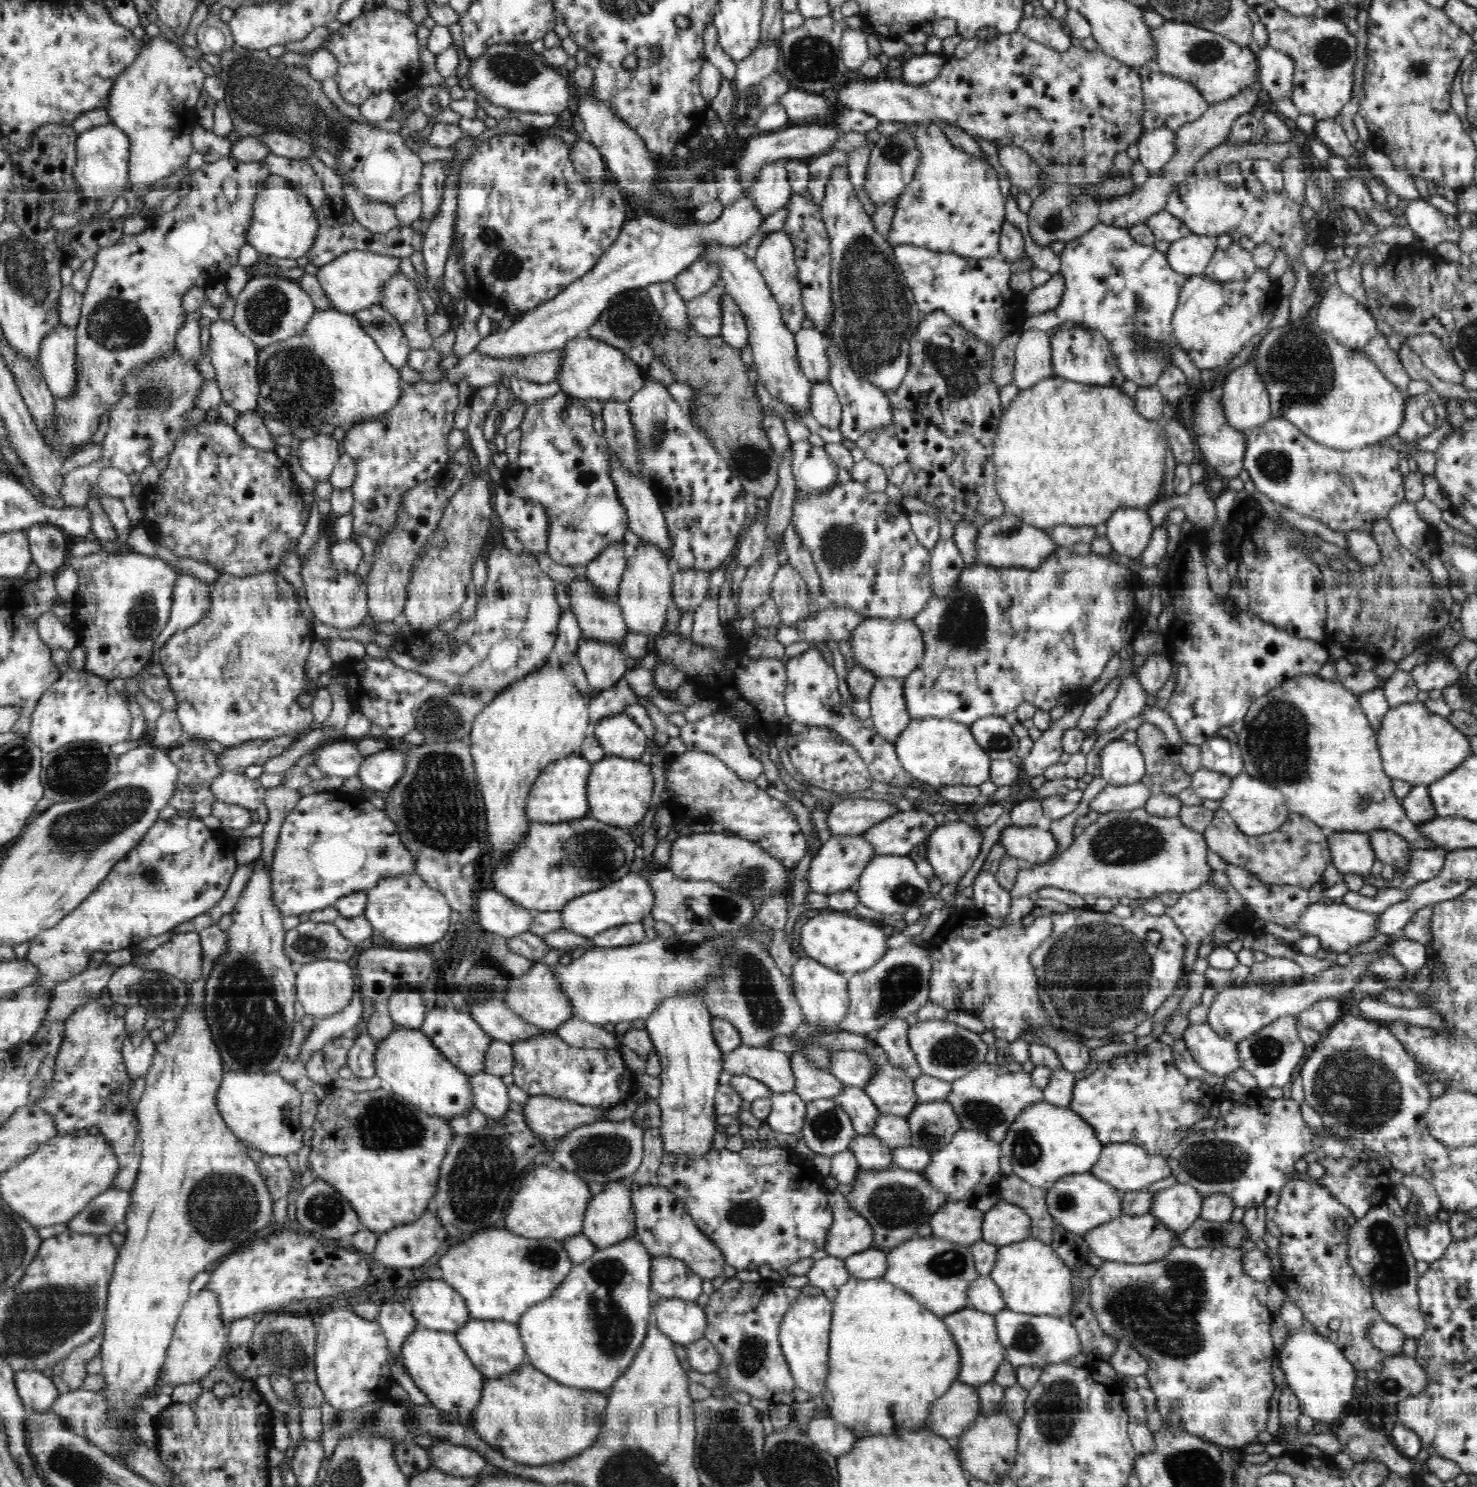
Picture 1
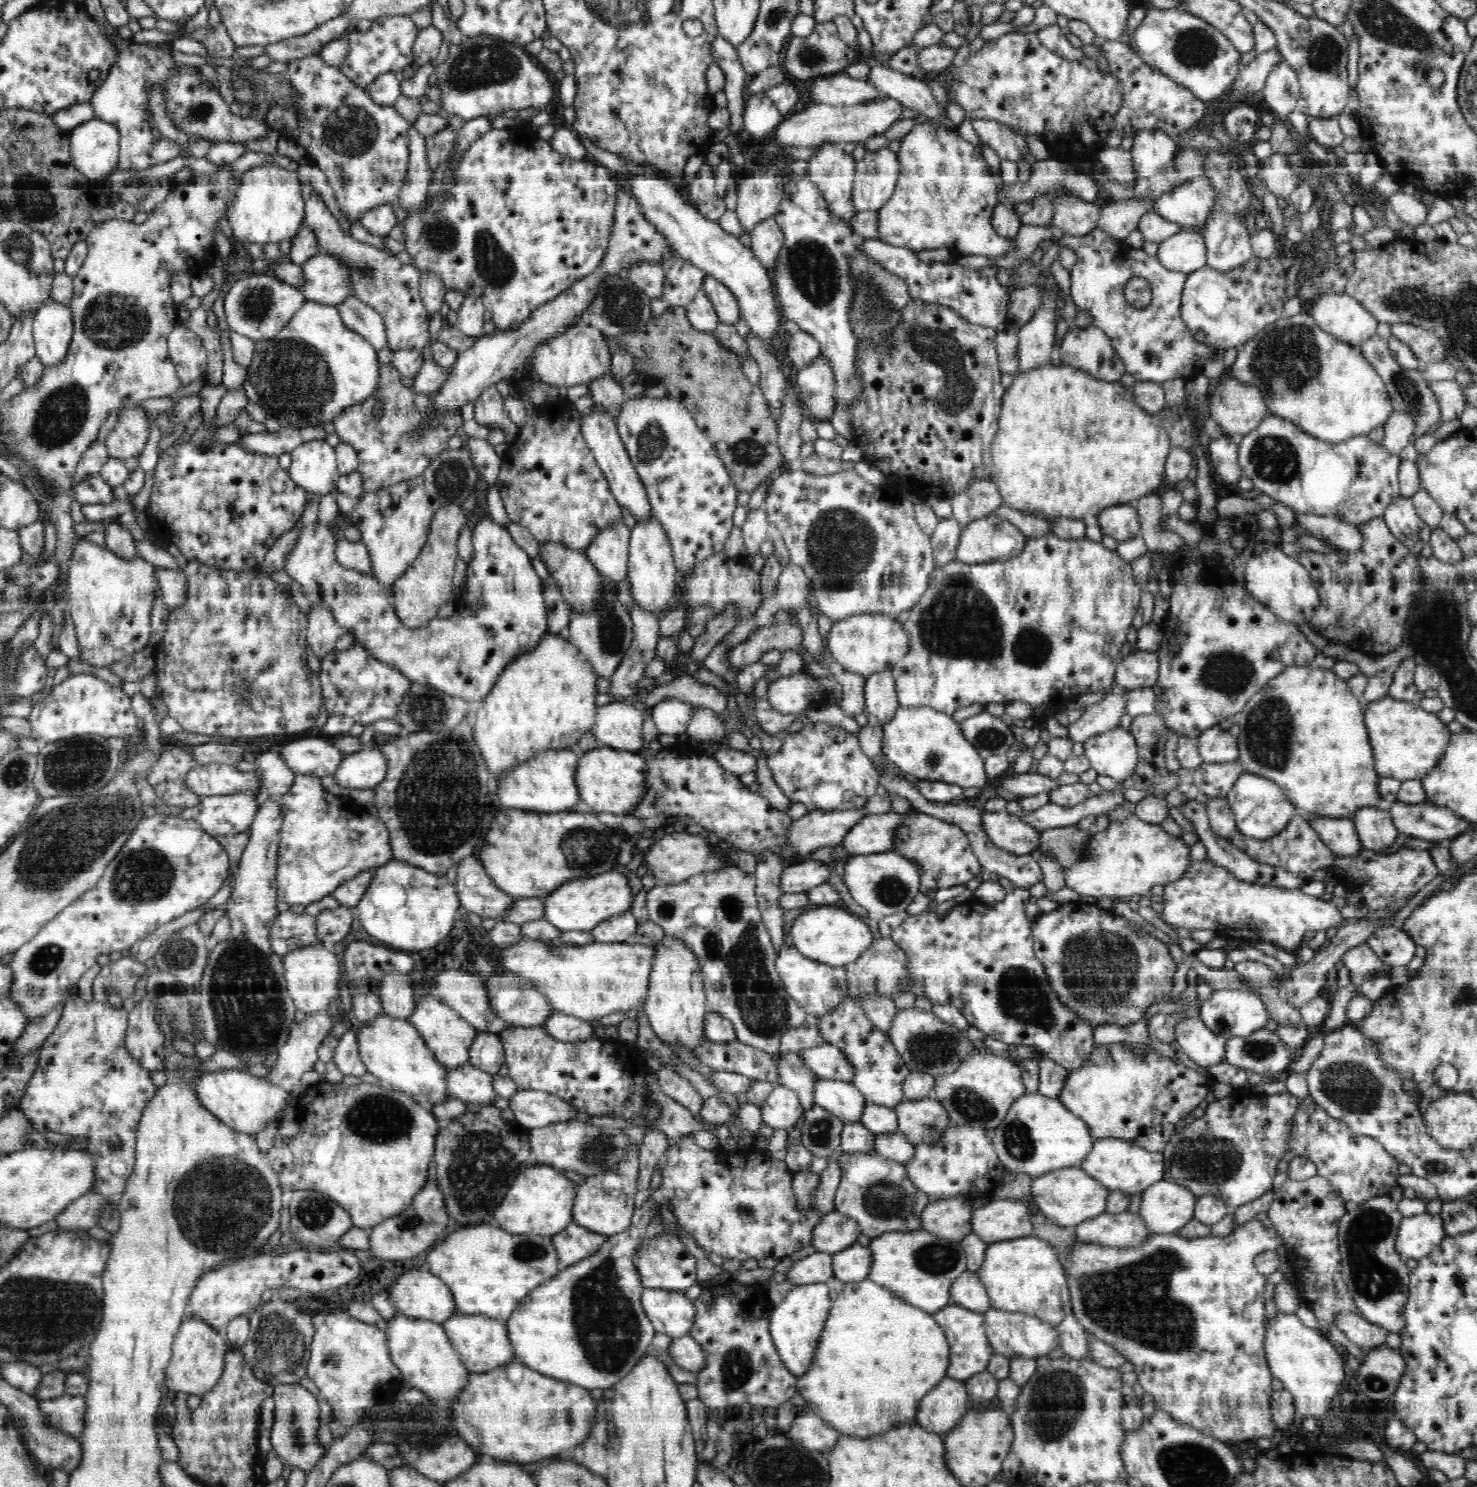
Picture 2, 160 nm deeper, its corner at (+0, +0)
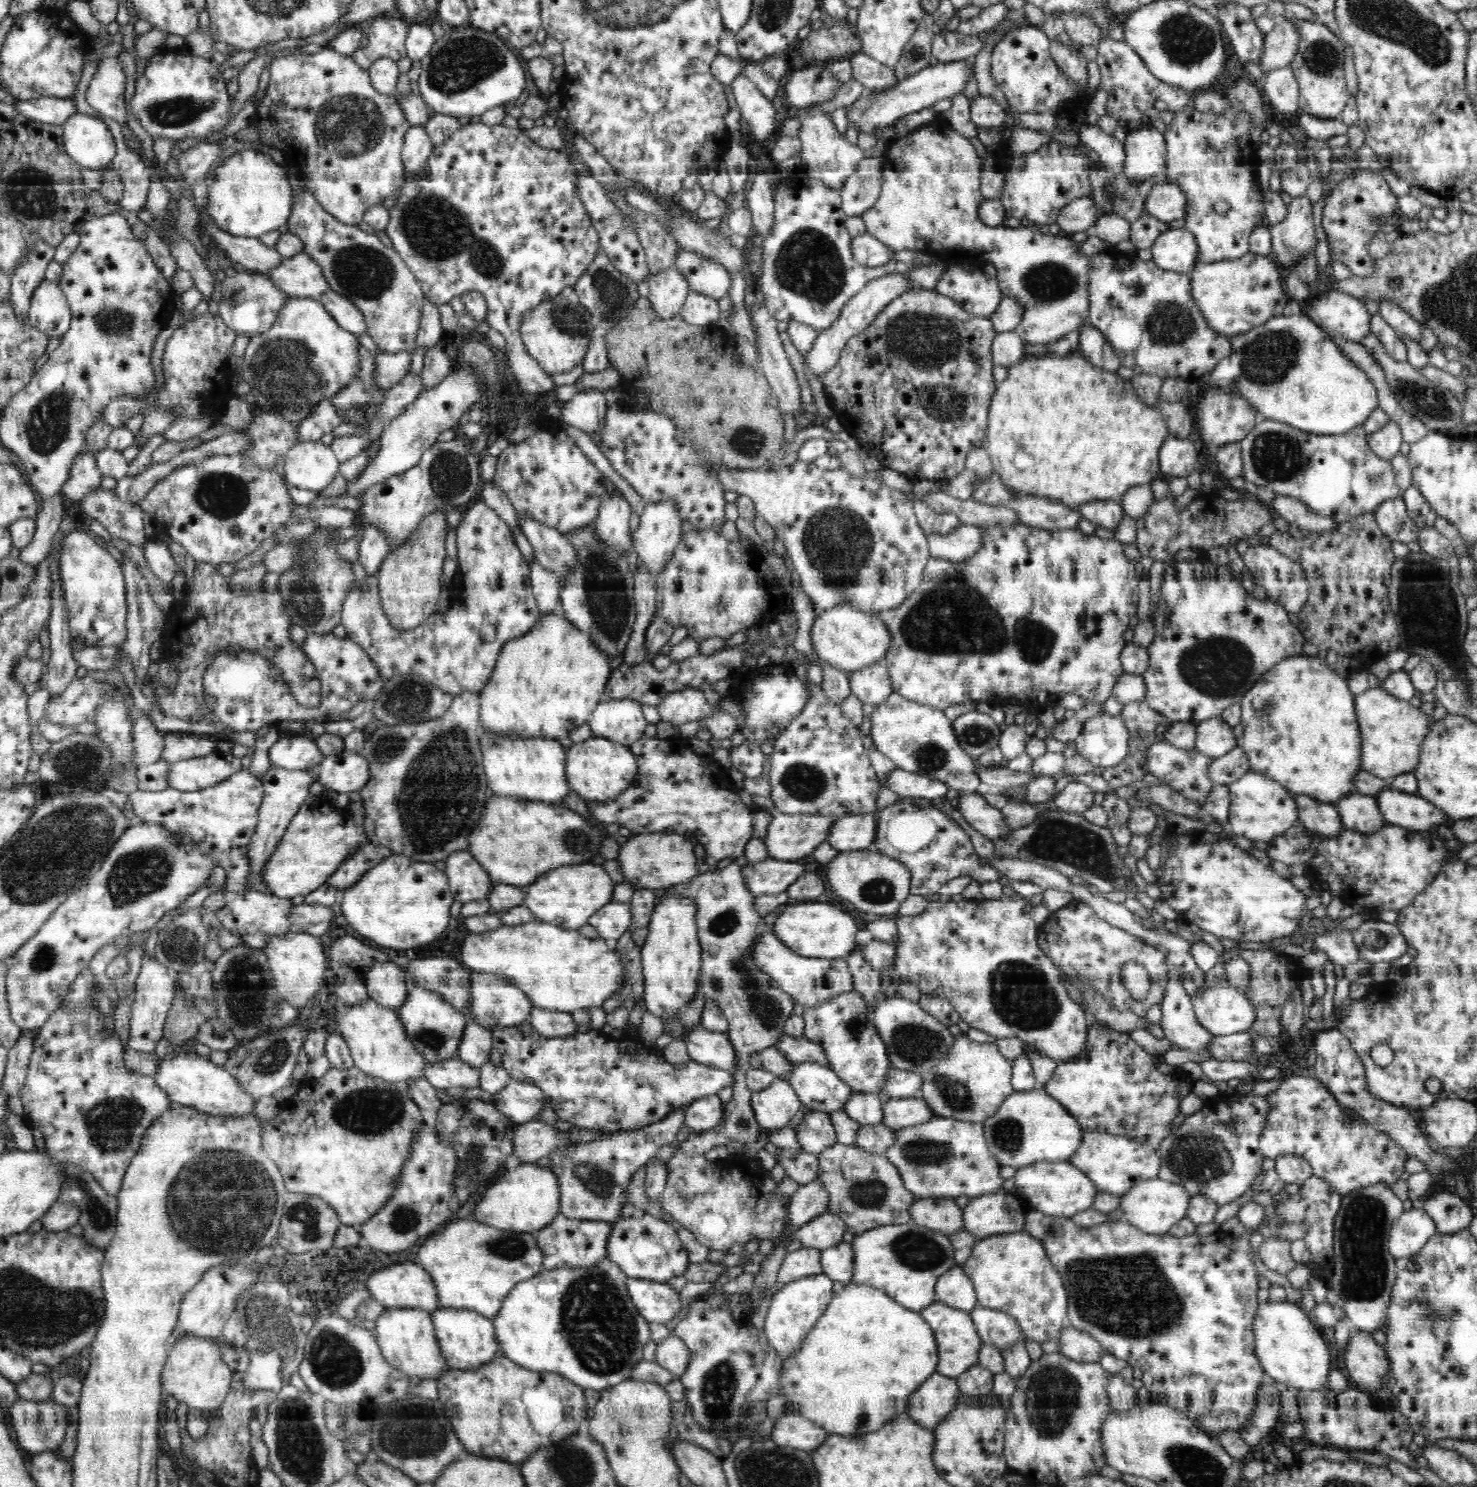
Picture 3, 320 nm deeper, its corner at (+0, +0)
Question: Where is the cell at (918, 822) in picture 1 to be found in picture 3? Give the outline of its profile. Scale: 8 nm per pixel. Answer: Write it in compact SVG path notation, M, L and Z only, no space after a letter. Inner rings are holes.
M875 813L844 815L829 828L828 844L837 851L866 850L876 838Z

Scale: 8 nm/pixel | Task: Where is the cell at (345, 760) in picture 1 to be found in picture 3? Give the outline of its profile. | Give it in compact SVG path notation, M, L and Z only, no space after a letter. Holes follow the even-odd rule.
M308 733L284 734L268 752L272 765L288 770L318 768L324 757Z

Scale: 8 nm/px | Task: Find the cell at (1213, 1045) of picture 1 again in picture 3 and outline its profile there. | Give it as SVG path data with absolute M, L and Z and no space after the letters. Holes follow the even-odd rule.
M1170 969L1169 980L1161 1002L1165 1038L1174 1046L1192 1052L1202 1052L1210 1044L1213 1034L1196 1018L1192 997L1182 987L1179 974Z

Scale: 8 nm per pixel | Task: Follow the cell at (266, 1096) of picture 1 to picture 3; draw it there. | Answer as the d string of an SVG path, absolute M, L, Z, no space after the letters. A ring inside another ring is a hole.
M176 1053L159 1061L155 1083L170 1097L174 1103L194 1107L200 1113L222 1115L224 1117L241 1117L254 1114L253 1108L258 1099L250 1096L239 1085L232 1072L218 1059L205 1059L196 1053Z

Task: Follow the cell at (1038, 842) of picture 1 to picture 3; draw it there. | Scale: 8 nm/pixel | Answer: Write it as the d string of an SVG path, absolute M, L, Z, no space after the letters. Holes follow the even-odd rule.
M962 793L957 799L957 808L972 828L990 840L1003 837L1013 831L1011 826L1005 823L1002 811L990 805L981 795Z

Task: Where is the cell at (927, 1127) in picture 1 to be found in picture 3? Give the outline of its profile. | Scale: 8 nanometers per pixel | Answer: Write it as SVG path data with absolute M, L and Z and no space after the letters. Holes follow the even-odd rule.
M891 1098L883 1103L882 1125L895 1132L916 1124L932 1120L933 1110L923 1098Z

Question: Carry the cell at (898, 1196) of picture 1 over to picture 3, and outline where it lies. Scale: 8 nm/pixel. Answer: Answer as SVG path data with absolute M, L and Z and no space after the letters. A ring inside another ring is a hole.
M834 1144L818 1156L817 1179L828 1191L827 1212L839 1216L852 1234L869 1231L882 1225L908 1224L909 1208L918 1200L904 1187L896 1166L883 1155L865 1152L862 1148Z

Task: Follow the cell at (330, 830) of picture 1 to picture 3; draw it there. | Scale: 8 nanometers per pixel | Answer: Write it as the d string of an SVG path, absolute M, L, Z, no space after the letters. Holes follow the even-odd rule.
M326 794L309 795L290 821L276 850L265 863L263 882L277 897L305 897L309 892L327 884L328 877L360 845L363 847L363 844L371 843L371 840L372 838L366 836L362 824L356 823L345 808L334 808Z

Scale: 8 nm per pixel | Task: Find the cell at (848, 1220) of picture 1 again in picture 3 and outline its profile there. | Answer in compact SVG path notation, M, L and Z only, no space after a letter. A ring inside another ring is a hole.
M826 1212L803 1224L790 1238L800 1240L806 1248L817 1248L823 1251L841 1243L846 1231L847 1226L839 1216Z

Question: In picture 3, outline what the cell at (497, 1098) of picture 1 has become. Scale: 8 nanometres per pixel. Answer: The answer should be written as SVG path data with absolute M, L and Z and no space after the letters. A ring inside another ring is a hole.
M448 1059L439 1063L428 1063L423 1077L435 1089L464 1086L476 1088L479 1086L479 1069L460 1059Z

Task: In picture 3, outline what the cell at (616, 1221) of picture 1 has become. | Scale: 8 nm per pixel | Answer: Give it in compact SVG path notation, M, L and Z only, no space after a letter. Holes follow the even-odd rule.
M684 1110L672 1111L664 1117L664 1120L640 1128L640 1130L610 1133L607 1137L602 1137L601 1140L595 1142L574 1143L574 1146L568 1146L568 1148L556 1152L554 1156L550 1156L548 1158L549 1170L560 1182L559 1214L563 1214L569 1219L602 1221L610 1223L612 1226L621 1217L620 1211L628 1202L627 1190L632 1175L654 1159L665 1144L675 1140L676 1134L685 1125L685 1116Z

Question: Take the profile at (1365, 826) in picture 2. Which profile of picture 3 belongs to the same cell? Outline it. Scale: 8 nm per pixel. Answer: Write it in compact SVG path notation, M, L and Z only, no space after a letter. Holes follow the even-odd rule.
M1354 792L1339 798L1334 805L1340 813L1344 829L1372 834L1386 823L1376 799L1372 796Z

